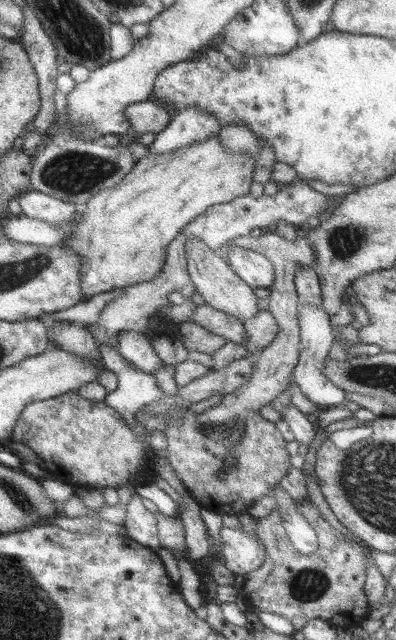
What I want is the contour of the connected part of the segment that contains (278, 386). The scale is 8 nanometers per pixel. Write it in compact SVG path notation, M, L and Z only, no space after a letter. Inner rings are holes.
M263 230L260 236L253 237L250 234L244 237L237 237L235 240L226 243L225 249L234 244L255 251L267 256L273 261L277 269L277 279L275 285L269 287L270 295L268 298L268 311L272 313L277 322L281 324L281 333L277 335L274 342L262 349L254 359L252 375L240 387L232 393L223 396L222 401L202 413L195 413L190 410L185 413L185 417L170 420L163 433L168 438L167 463L172 467L173 473L178 475L183 487L192 494L191 497L204 508L212 509L216 513L229 513L230 515L242 514L254 505L255 502L266 497L273 487L278 485L278 479L282 479L288 473L288 463L290 455L286 451L286 439L282 439L280 429L272 422L266 420L260 414L261 407L268 406L274 401L293 382L294 370L298 365L299 353L301 350L299 313L300 303L295 288L295 272L300 265L314 265L314 248L305 236L296 236L296 240L284 239L272 230ZM226 458L232 461L226 463Z

